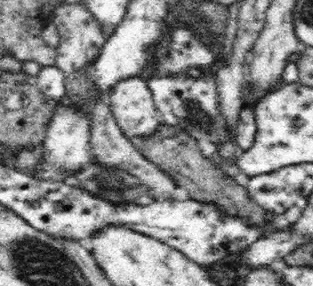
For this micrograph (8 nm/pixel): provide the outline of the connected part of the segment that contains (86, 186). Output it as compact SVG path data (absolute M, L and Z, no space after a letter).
M88 162L70 176L78 179L80 189L110 203L149 204L149 188L128 171L106 167L101 162Z

